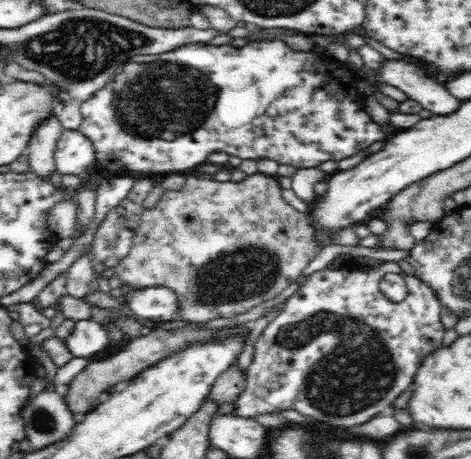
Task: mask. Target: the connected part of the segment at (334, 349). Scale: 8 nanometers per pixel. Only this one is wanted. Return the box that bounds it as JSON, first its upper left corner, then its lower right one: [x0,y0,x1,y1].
[230,261,446,431]

